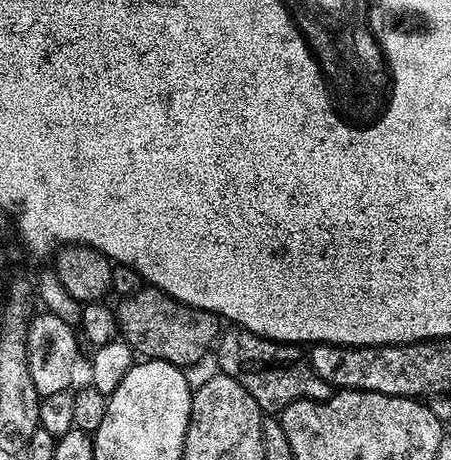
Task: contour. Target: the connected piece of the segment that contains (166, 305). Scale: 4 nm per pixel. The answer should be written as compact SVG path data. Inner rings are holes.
M142 287L131 294L122 296L118 301L121 302L115 305L115 312L120 336L132 347L134 354L140 355L145 359L166 361L178 367L193 365L204 355L205 348L209 344L210 348L218 340L219 334L223 329L222 318L218 317L217 314L177 301L161 289Z

